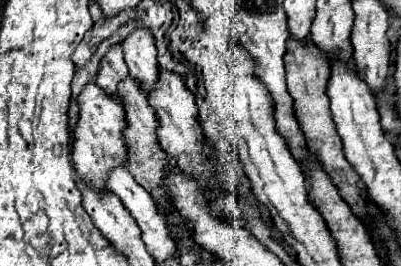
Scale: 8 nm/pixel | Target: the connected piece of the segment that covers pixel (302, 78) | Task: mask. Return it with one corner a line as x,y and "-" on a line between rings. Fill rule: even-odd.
293,37
287,39
287,53
285,53
285,71
287,71
287,89
291,93
291,97
295,99
295,115
299,121
301,131
305,133
305,139
311,147
311,151
319,157
319,161
323,163
325,171
329,173
333,185
339,189
341,197
351,205
353,213
357,217
365,217
363,211
363,189
359,183
359,175
355,173
355,169
349,165
349,161
343,157
343,143
337,135
331,111
329,111
329,97
325,95
327,89
327,79
329,79
329,59
327,53
317,49
317,45
313,41
297,41

